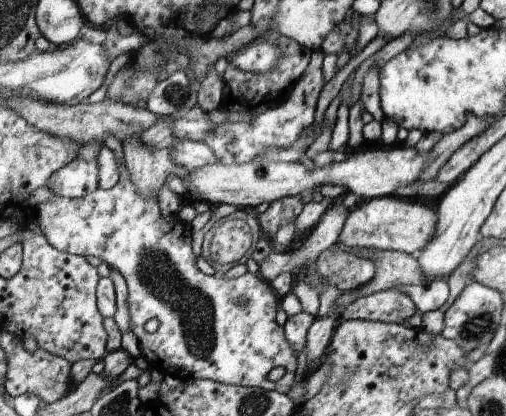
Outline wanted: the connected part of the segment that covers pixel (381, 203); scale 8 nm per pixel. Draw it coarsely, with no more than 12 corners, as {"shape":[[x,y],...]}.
{"shape":[[393,194],[349,211],[338,247],[411,254],[438,214]]}

